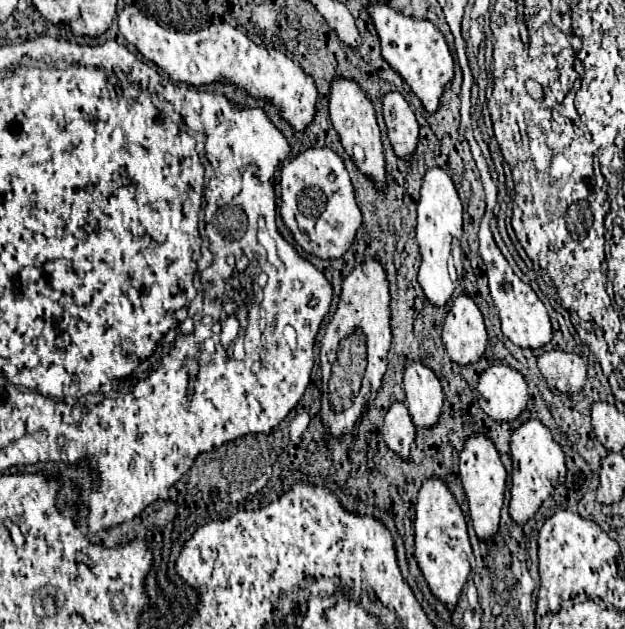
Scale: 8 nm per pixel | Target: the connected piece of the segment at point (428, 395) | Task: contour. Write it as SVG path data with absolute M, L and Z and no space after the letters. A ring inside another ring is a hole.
M412 361L404 371L406 407L414 425L432 427L442 411L444 391L440 379L422 361Z

